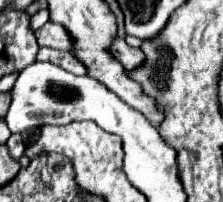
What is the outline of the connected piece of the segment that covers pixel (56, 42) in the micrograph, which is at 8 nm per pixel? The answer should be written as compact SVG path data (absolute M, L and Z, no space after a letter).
M47 21L41 29L35 31L39 47L51 47L59 51L73 51L73 39L69 37L69 31L65 31L63 25Z

